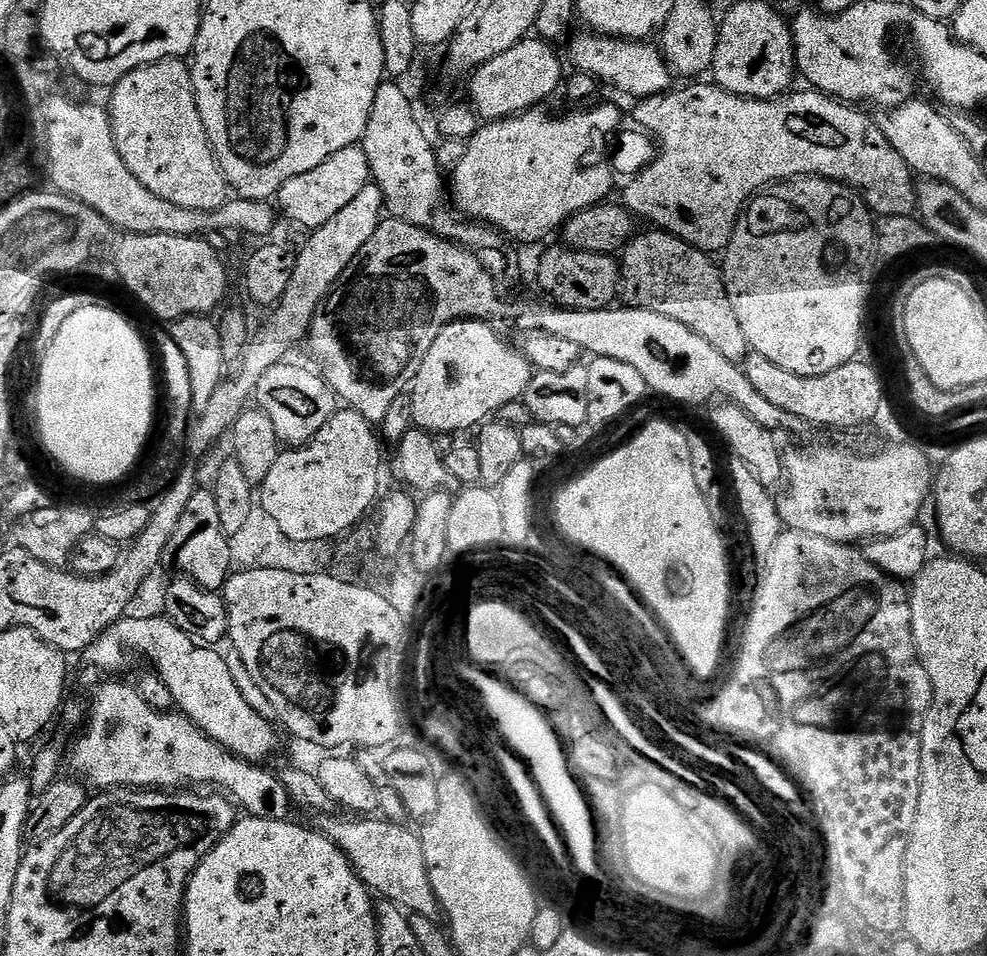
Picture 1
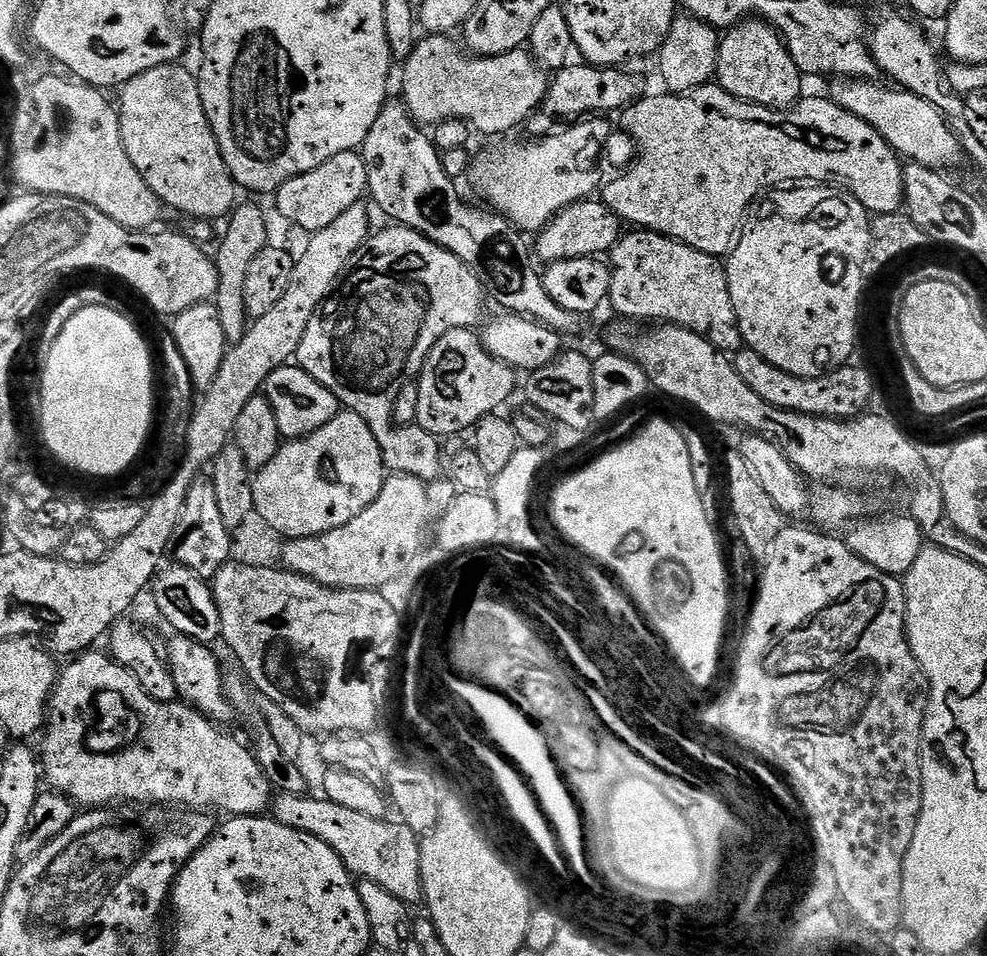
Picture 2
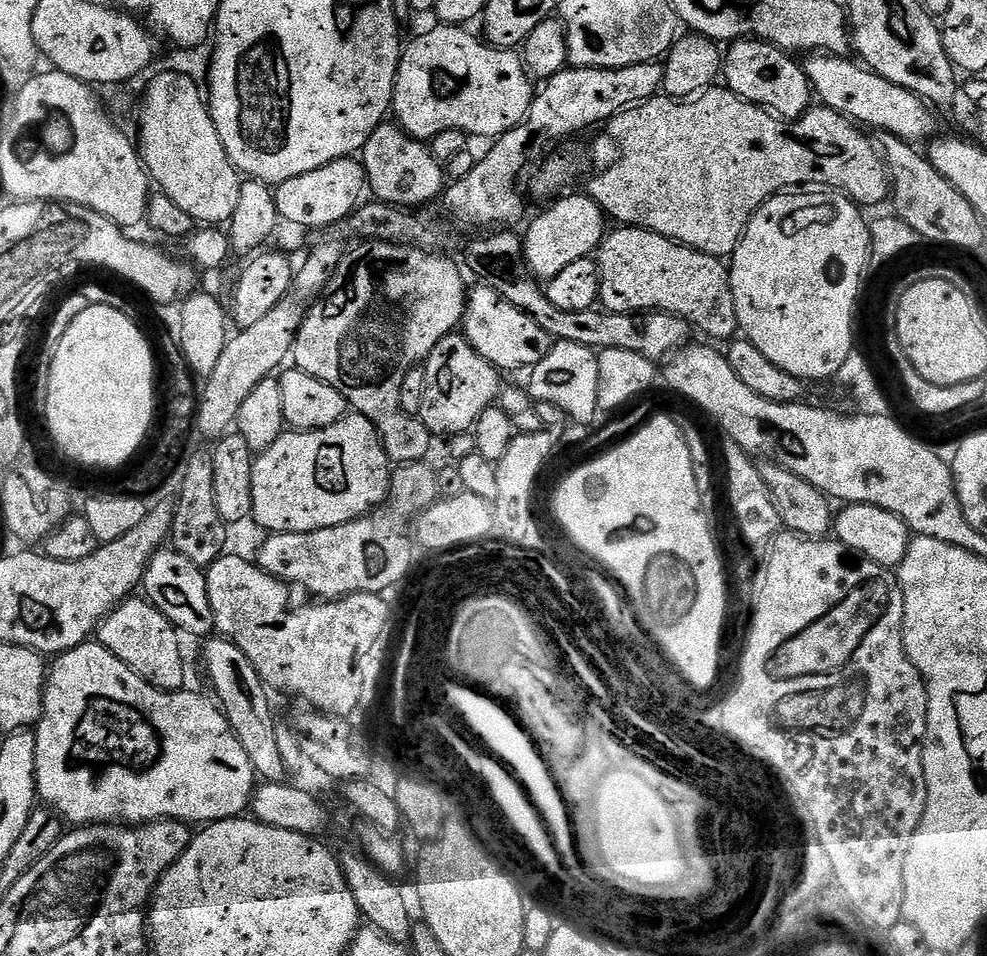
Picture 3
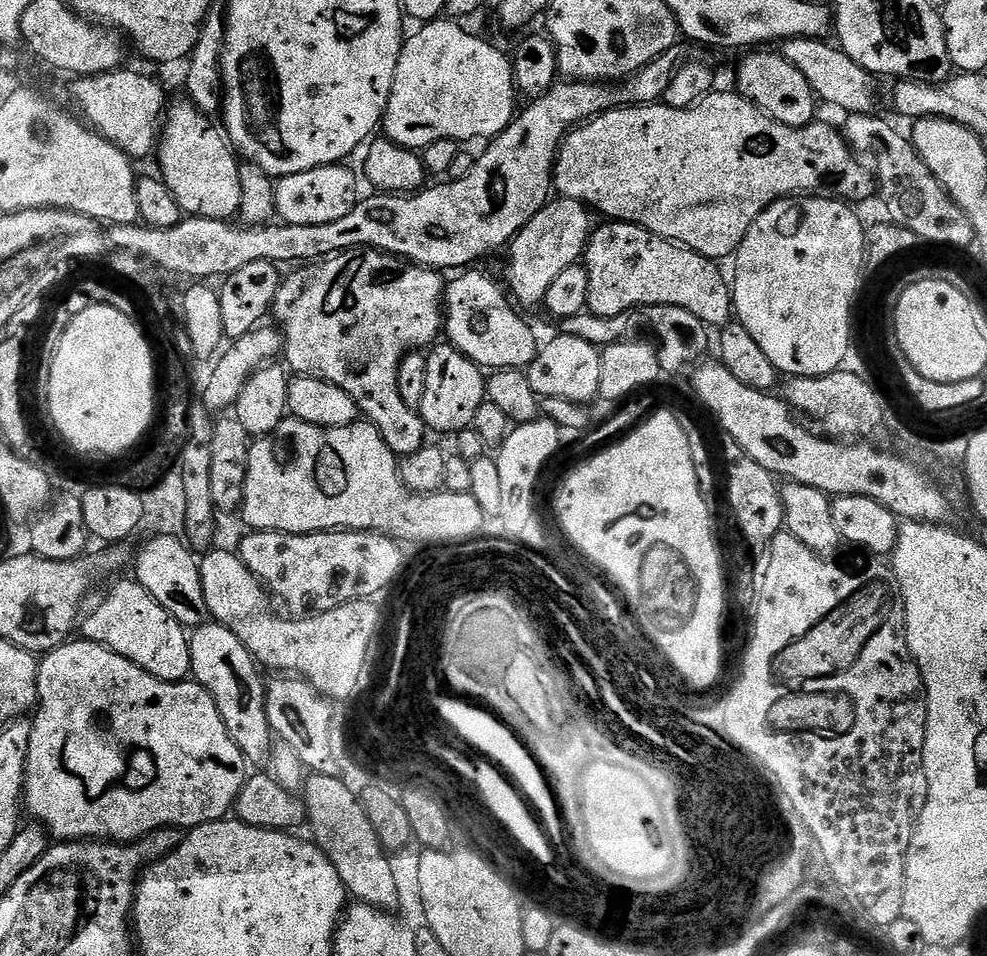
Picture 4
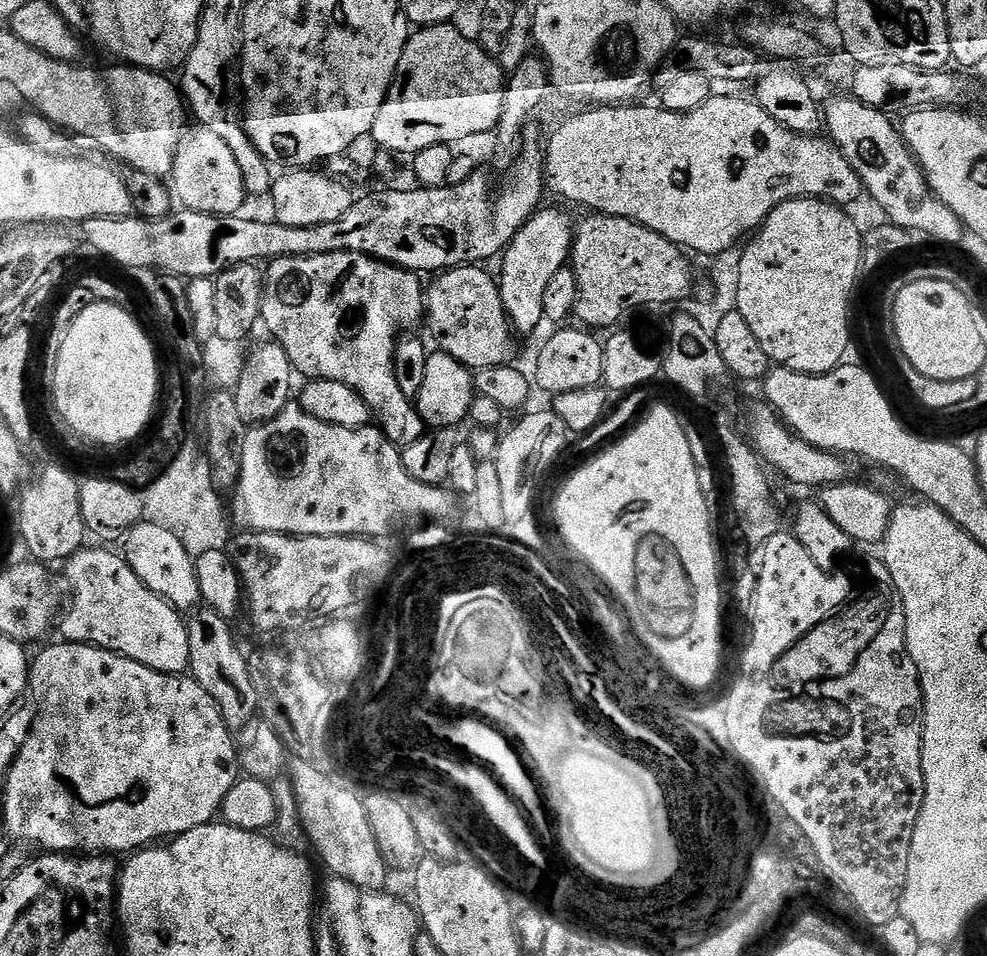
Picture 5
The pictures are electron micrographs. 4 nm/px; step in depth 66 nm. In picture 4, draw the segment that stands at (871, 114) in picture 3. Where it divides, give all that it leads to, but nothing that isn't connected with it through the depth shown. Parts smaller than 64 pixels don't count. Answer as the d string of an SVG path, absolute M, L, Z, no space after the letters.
M823 39L818 40L786 40L782 44L782 55L789 60L810 82L812 91L821 101L841 108L844 114L872 114L876 108L876 84L874 76L856 65L851 58L839 47L824 44Z

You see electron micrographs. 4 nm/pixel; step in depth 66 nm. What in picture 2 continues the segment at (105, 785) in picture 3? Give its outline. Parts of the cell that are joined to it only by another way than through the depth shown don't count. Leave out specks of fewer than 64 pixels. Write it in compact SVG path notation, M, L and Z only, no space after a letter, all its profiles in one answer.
M85 650L79 655L75 657L71 662L65 663L68 664L63 665L62 671L56 677L56 686L52 689L52 699L48 702L48 707L46 709L46 727L43 729L42 737L44 736L44 756L42 752L42 772L46 777L47 783L48 780L53 789L57 792L61 792L62 795L67 796L69 800L72 801L73 804L77 806L83 806L85 809L91 810L93 808L103 808L105 806L115 805L117 802L127 802L132 806L179 806L182 808L190 808L193 810L211 810L213 813L216 812L228 812L229 817L233 816L258 816L263 817L265 813L271 809L272 802L274 799L274 789L272 787L272 783L266 778L266 774L262 774L262 766L258 766L258 762L256 761L256 757L252 754L252 749L249 747L247 743L239 744L238 741L235 740L232 736L227 736L226 733L223 732L221 725L219 723L213 722L208 719L207 716L203 716L201 712L199 712L196 708L193 708L190 704L185 704L181 702L179 699L171 700L170 702L158 702L154 698L150 698L146 694L146 690L142 690L142 686L138 682L138 678L134 678L134 674L130 670L126 670L121 664L116 663L115 660L112 659L111 655L105 654L104 656L100 652L96 652L97 650Z

